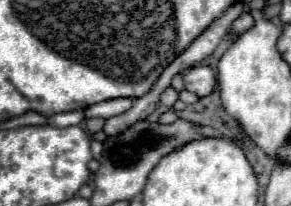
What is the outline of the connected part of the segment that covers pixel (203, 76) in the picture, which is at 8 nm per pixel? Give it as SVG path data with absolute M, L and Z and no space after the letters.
M210 66L188 68L182 74L182 78L184 78L184 88L188 92L194 92L196 96L208 96L216 86L216 78L214 78L214 72Z

